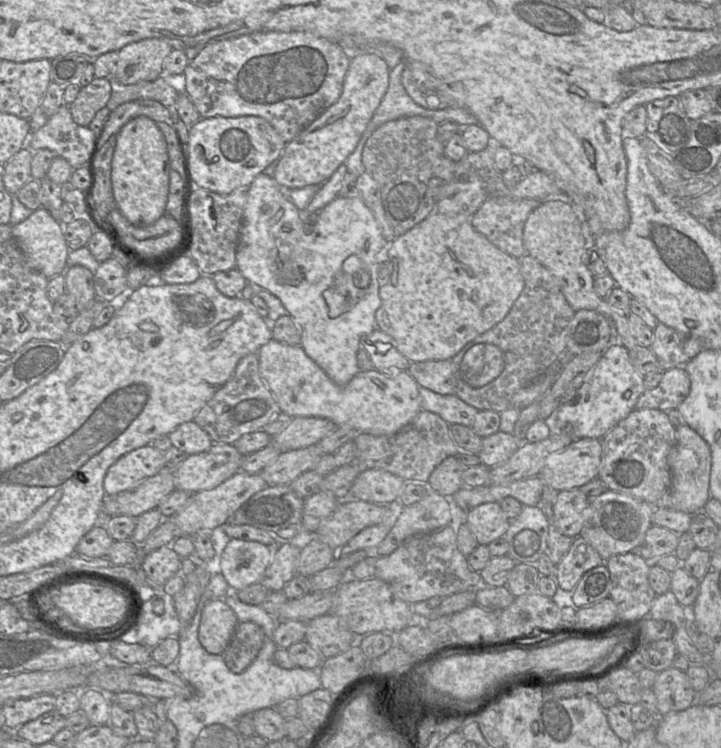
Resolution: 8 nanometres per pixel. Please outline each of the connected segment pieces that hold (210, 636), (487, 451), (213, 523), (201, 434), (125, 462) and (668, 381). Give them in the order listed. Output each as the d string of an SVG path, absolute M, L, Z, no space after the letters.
M223 599L207 602L202 610L198 639L210 654L223 654L239 625L234 611Z
M498 431L482 438L482 448L477 455L481 464L492 468L509 459L523 442L512 433Z
M239 471L212 489L194 493L182 509L169 518L178 529L178 536L192 536L201 529L213 531L226 523L227 519L254 494L267 486L268 483L260 474Z
M194 421L182 423L168 437L173 447L186 453L188 456L208 450L213 441L208 433Z
M146 445L120 457L109 467L104 478L106 496L115 495L138 485L160 472L164 467L164 452Z
M684 366L665 369L660 383L645 389L638 397L635 408L669 411L676 409L690 392L690 378Z

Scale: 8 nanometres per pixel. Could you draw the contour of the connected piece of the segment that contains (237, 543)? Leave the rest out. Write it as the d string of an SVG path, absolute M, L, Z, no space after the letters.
M231 539L220 557L220 573L232 591L242 590L260 581L273 551L260 542Z

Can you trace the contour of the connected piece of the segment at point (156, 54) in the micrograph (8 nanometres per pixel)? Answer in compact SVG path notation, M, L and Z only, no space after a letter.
M161 38L127 44L118 51L113 76L123 85L156 80L162 75L164 59L172 50L172 45Z

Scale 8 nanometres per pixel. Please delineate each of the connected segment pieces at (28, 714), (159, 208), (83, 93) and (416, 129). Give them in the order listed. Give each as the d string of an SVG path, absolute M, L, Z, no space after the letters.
M41 695L31 698L14 700L2 707L5 727L16 731L20 726L35 720L44 713L55 710L56 695Z
M133 118L118 133L111 164L111 184L117 208L131 224L150 226L165 214L169 194L167 143L150 118Z
M94 78L82 87L76 99L69 104L73 121L77 125L88 127L95 114L107 105L111 91L108 78Z
M409 116L391 120L378 127L366 141L362 150L364 172L379 185L386 222L395 234L393 242L435 212L436 199L431 196L428 181L434 161L444 156L444 143L438 136L438 124L424 116Z

